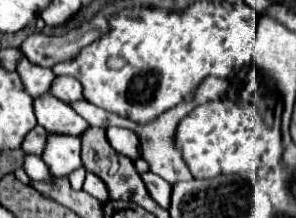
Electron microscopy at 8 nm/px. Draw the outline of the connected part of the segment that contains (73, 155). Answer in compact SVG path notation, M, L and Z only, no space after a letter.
M48 134L42 160L54 176L68 176L72 170L80 168L80 138L78 136L58 136Z

